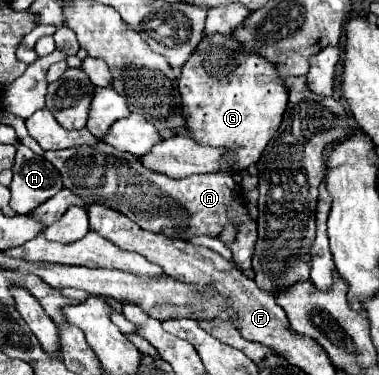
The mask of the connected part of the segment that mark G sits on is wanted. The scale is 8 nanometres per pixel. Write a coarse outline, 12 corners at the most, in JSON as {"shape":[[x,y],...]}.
{"shape":[[204,36],[178,88],[192,138],[258,162],[288,104],[276,66]]}

